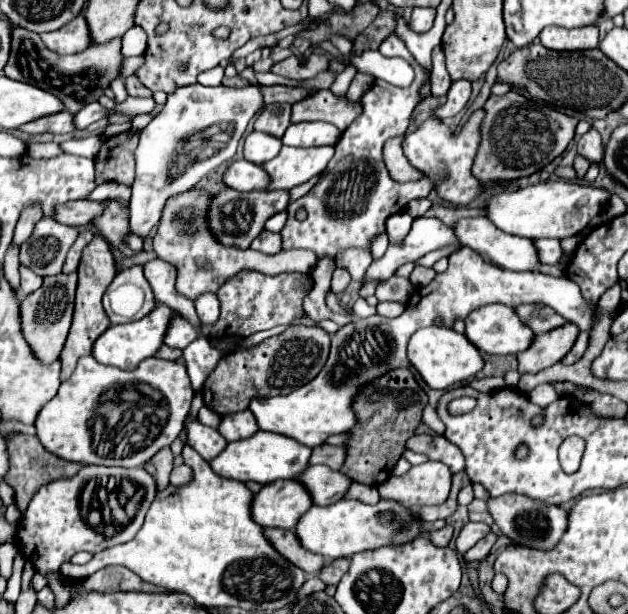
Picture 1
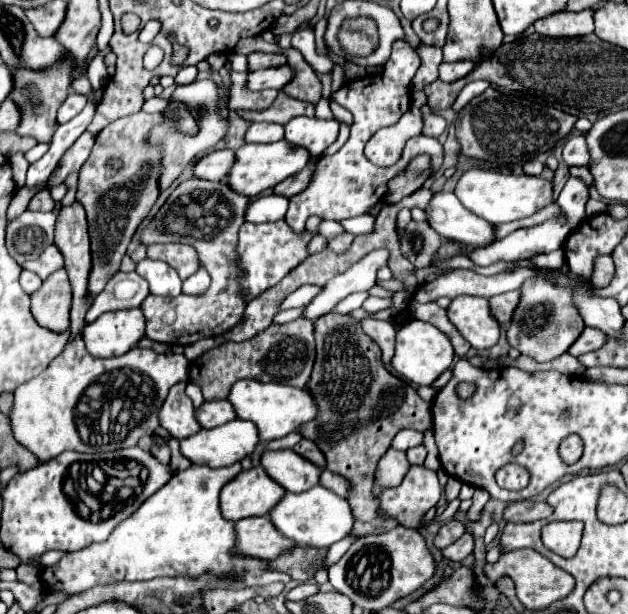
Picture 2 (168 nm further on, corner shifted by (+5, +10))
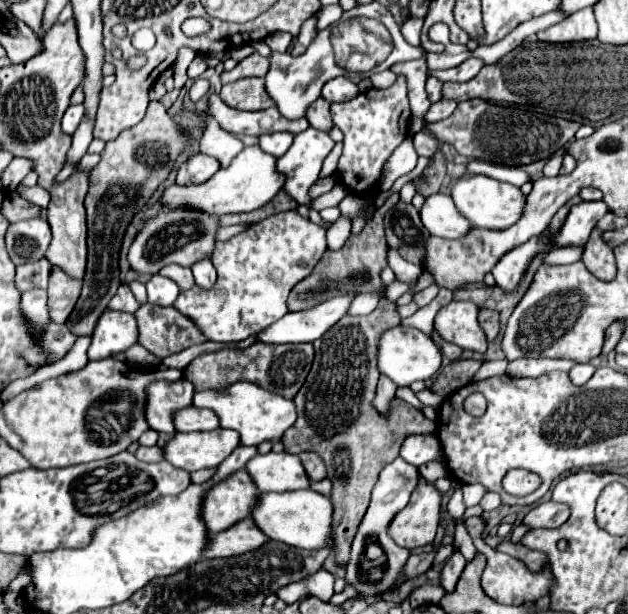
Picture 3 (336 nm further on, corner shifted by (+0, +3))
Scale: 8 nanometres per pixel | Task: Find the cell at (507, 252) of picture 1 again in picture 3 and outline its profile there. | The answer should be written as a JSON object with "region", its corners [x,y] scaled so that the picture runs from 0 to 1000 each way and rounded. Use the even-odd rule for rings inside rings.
{"region":[[[686,316],[677,322],[670,342],[667,342],[674,368],[683,375],[683,381],[699,388],[734,388],[747,378],[750,365],[734,352],[712,316]]]}

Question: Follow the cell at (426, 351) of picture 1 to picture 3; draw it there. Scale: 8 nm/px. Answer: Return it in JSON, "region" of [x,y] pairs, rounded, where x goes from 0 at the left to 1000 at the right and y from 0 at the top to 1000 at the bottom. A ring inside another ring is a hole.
{"region":[[[629,531],[613,537],[604,550],[600,596],[604,596],[604,606],[623,616],[632,629],[651,629],[661,619],[683,619],[699,606],[702,573],[689,560],[689,554],[680,550],[670,537],[651,534],[651,531]]]}

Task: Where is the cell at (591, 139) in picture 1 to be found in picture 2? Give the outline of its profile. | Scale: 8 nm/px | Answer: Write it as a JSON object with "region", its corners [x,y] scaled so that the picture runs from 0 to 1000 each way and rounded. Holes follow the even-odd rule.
{"region":[[[924,217],[917,223],[908,223],[904,233],[898,236],[898,262],[904,269],[933,269],[936,272],[936,236],[933,236],[933,220]]]}

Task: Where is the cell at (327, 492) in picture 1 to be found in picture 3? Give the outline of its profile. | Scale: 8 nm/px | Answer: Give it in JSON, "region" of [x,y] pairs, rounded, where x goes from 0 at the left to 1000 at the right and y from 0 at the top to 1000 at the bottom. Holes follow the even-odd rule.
{"region":[[[428,736],[422,743],[409,739],[390,759],[396,775],[403,775],[412,801],[460,801],[492,795],[492,779],[476,743],[447,736]]]}

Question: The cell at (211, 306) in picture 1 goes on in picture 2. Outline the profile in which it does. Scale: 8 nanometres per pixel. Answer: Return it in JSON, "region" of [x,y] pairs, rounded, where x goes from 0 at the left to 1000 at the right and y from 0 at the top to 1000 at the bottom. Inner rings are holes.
{"region":[[[315,438],[306,451],[299,451],[290,464],[290,477],[293,480],[306,480],[306,484],[318,484],[318,477],[328,477],[334,467],[334,448],[328,445],[328,438]]]}

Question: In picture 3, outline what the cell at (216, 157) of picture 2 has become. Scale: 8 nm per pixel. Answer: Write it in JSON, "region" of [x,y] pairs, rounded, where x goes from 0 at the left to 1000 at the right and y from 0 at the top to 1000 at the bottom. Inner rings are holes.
{"region":[[[311,251],[311,254],[304,254],[301,261],[295,261],[295,264],[285,270],[279,296],[288,300],[288,303],[323,300],[323,296],[330,296],[346,277],[349,277],[346,261],[339,261],[336,254]]]}

